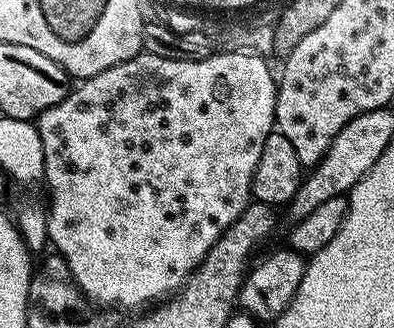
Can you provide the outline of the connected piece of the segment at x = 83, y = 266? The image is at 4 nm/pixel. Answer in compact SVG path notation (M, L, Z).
M145 52L137 54L132 60L124 60L96 76L81 79L71 89L68 97L60 100L60 104L48 108L36 119L40 144L44 144L44 182L45 185L50 185L50 206L48 205L46 216L49 245L62 255L79 290L99 307L134 312L171 297L182 289L190 273L202 263L204 256L208 256L212 244L220 240L222 233L252 201L252 176L256 172L256 164L260 164L264 140L268 140L268 136L276 130L276 74L275 71L274 74L270 71L271 63L260 56L236 56L221 52L211 55L211 58L198 58L195 62L189 62L185 56L165 58Z

